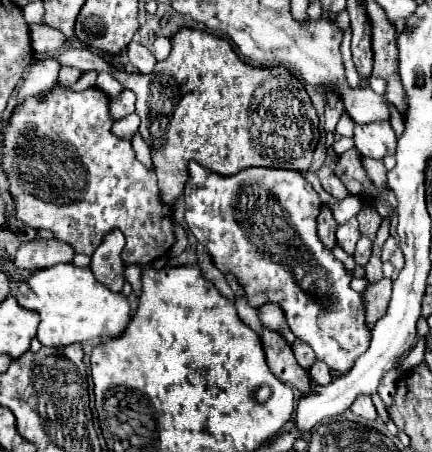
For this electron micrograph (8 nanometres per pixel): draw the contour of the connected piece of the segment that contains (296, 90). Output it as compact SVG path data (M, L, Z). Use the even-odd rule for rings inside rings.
M182 28L172 38L172 54L158 62L154 74L126 74L116 70L114 78L120 80L124 88L134 90L136 114L142 118L140 136L150 146L154 172L158 176L158 188L162 200L170 206L176 204L178 196L188 182L188 162L196 160L208 170L230 176L238 174L250 166L272 168L274 158L278 158L278 168L290 170L308 170L312 162L312 152L318 144L318 116L310 102L310 96L304 90L304 84L288 72L284 66L274 68L252 68L244 64L228 40Z

